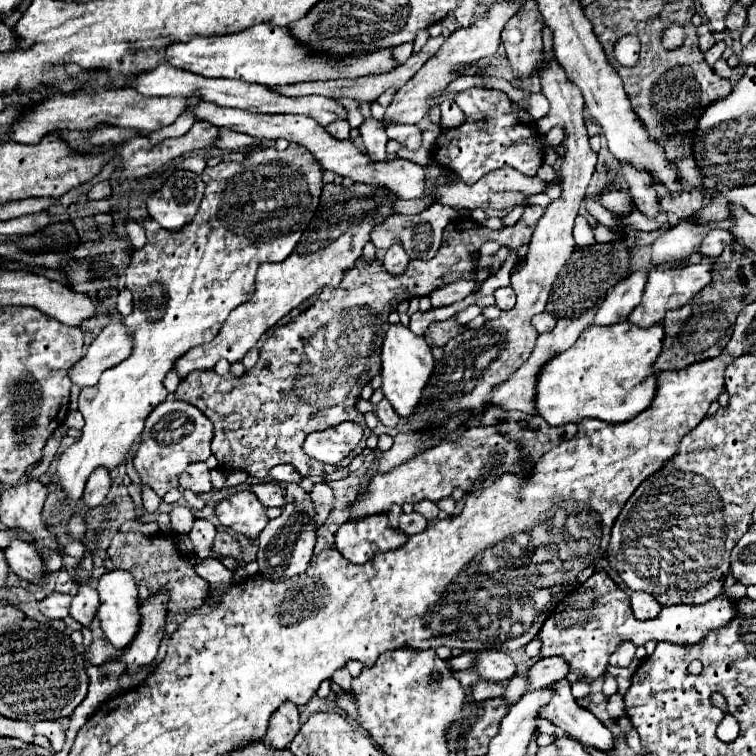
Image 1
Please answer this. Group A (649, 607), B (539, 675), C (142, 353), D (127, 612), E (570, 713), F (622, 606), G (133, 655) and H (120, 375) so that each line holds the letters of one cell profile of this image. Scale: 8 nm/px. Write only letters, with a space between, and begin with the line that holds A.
A
B
C H
D
E
F
G

